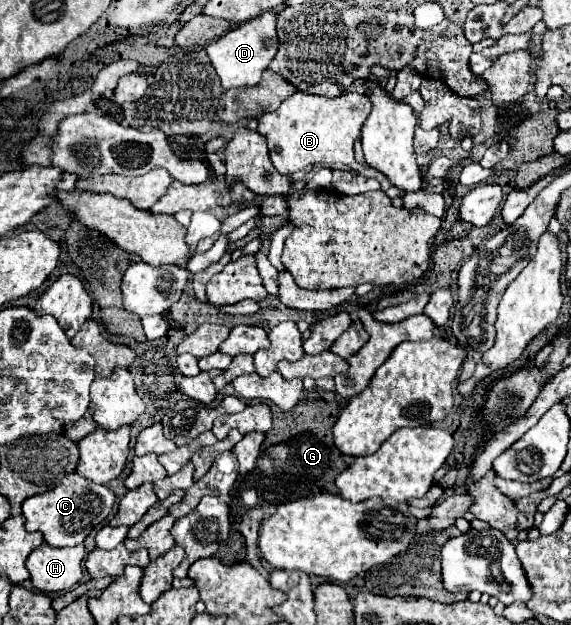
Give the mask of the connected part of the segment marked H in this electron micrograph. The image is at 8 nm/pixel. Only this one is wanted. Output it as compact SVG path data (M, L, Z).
M44 542L36 550L32 550L26 562L32 586L40 592L70 590L82 578L84 556L84 544L70 548L54 548Z

